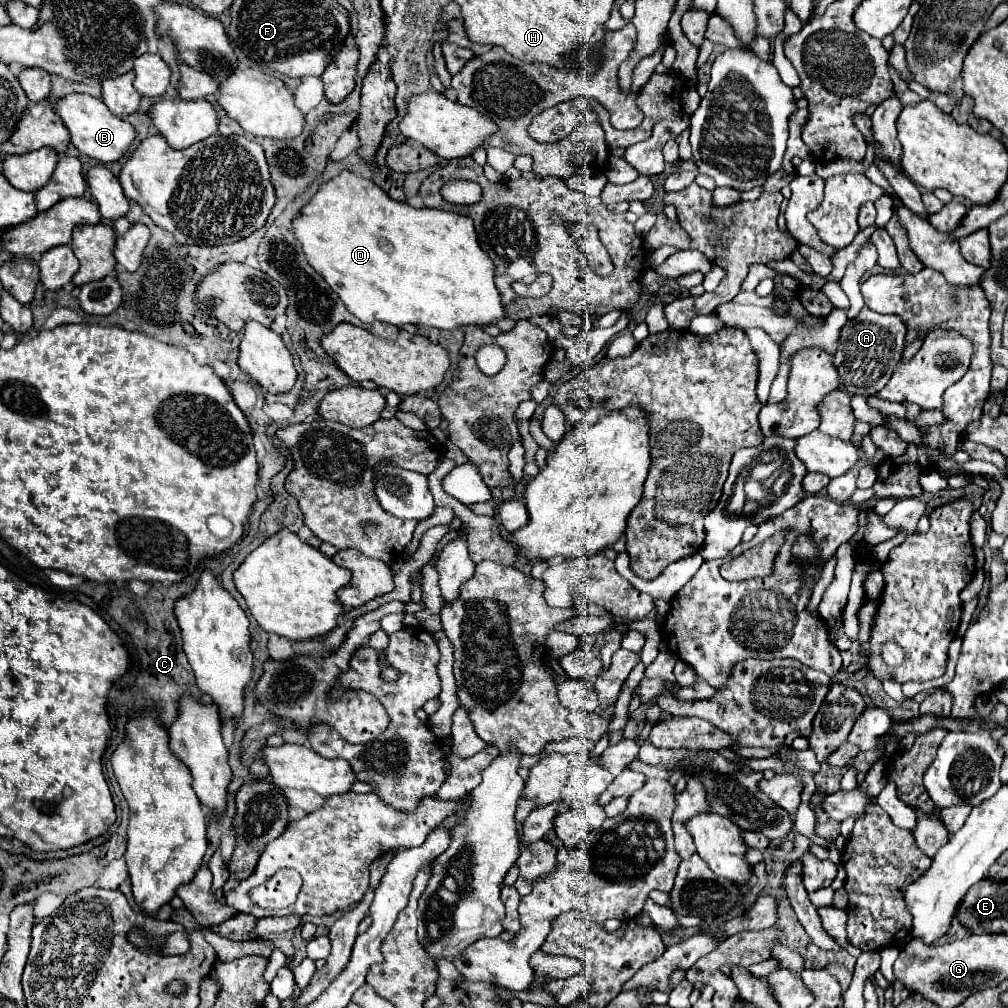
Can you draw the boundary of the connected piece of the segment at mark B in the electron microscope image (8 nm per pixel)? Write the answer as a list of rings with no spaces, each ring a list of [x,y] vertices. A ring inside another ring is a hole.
[[[81,93],[67,95],[59,101],[55,101],[53,107],[57,109],[59,117],[65,121],[65,125],[71,133],[71,143],[79,149],[79,153],[95,159],[101,165],[119,161],[137,137],[137,131],[129,121],[115,117],[101,99],[95,99],[91,95],[81,95]]]

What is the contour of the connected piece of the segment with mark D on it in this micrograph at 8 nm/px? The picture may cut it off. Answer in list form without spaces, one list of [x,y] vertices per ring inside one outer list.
[[[343,171],[341,175],[337,175],[335,179],[323,183],[319,187],[315,197],[301,209],[301,213],[293,221],[293,231],[295,231],[295,237],[303,245],[303,251],[305,251],[305,257],[307,257],[309,265],[313,265],[313,269],[317,269],[317,273],[323,275],[323,279],[341,297],[341,301],[347,305],[347,309],[355,317],[359,317],[363,323],[383,321],[383,323],[391,323],[391,325],[397,325],[397,327],[413,323],[413,325],[425,325],[425,327],[437,327],[437,329],[449,329],[451,331],[451,329],[463,327],[463,325],[493,325],[499,319],[507,317],[507,311],[505,311],[505,305],[501,301],[501,295],[499,295],[499,291],[497,291],[497,287],[493,283],[495,265],[489,259],[489,255],[479,247],[477,233],[475,233],[475,227],[473,227],[473,219],[469,219],[465,215],[457,215],[457,213],[441,211],[441,209],[413,209],[407,203],[393,201],[373,181],[367,181],[367,179],[357,177],[357,175],[349,173],[349,171]]]

